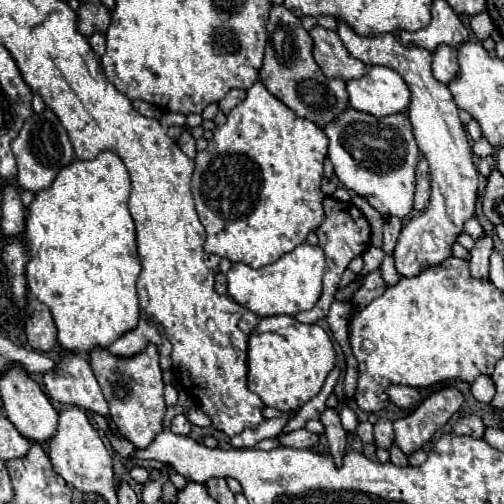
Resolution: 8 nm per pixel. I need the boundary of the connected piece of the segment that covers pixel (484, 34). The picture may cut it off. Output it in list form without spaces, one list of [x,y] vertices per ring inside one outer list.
[[[480,12],[480,14],[472,16],[470,28],[472,28],[472,32],[476,34],[478,40],[484,40],[484,38],[488,38],[492,34],[494,24],[492,24],[492,18],[488,16],[488,12]]]

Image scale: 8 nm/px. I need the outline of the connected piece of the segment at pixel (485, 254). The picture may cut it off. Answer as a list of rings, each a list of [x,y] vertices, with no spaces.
[[[484,232],[470,250],[470,272],[474,278],[488,278],[488,258],[492,254],[492,236]]]

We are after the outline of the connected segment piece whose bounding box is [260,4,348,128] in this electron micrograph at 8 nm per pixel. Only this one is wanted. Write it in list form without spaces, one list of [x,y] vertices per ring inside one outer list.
[[[282,4],[270,6],[270,18],[266,24],[268,30],[268,42],[266,42],[266,56],[264,64],[260,68],[260,80],[262,84],[278,98],[282,100],[296,116],[308,118],[320,128],[324,128],[328,122],[332,122],[338,112],[348,108],[348,94],[346,94],[346,82],[342,78],[326,78],[312,58],[312,38],[302,28],[300,18],[294,16],[288,8]]]

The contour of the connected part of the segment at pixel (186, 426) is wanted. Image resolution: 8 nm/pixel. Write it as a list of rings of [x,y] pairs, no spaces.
[[[180,414],[180,416],[176,416],[176,418],[172,420],[172,426],[170,426],[170,430],[172,430],[174,434],[190,434],[190,430],[192,430],[192,424],[188,422],[188,418],[186,418],[184,414]]]

